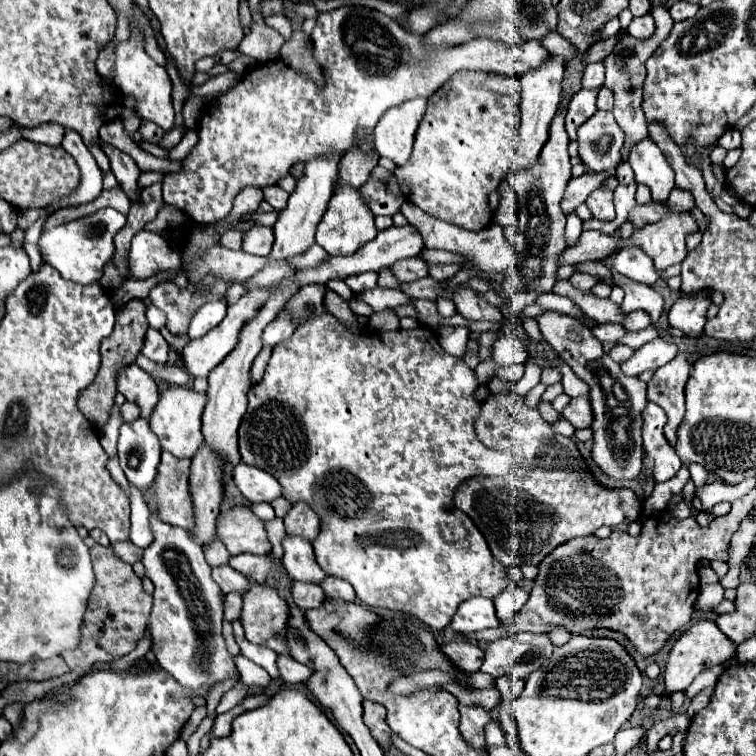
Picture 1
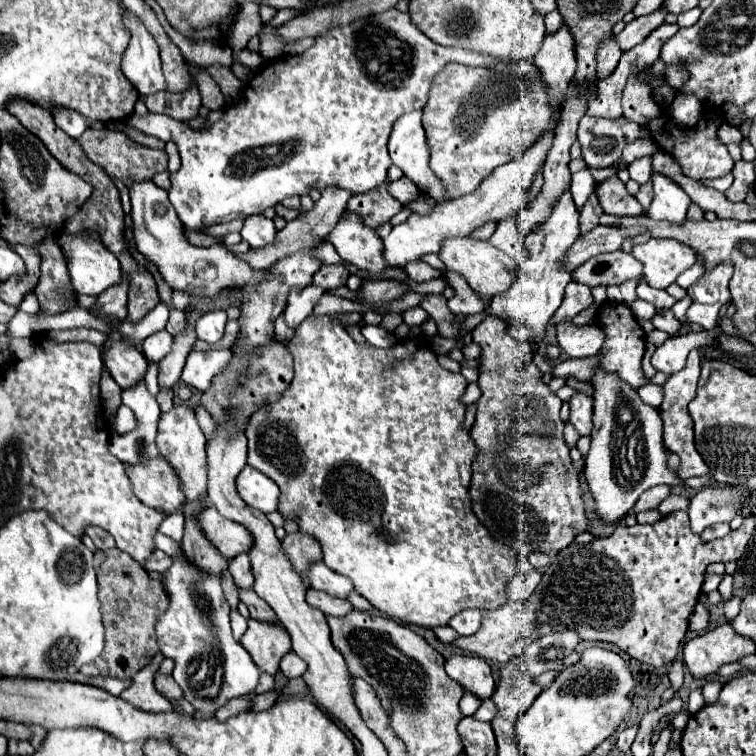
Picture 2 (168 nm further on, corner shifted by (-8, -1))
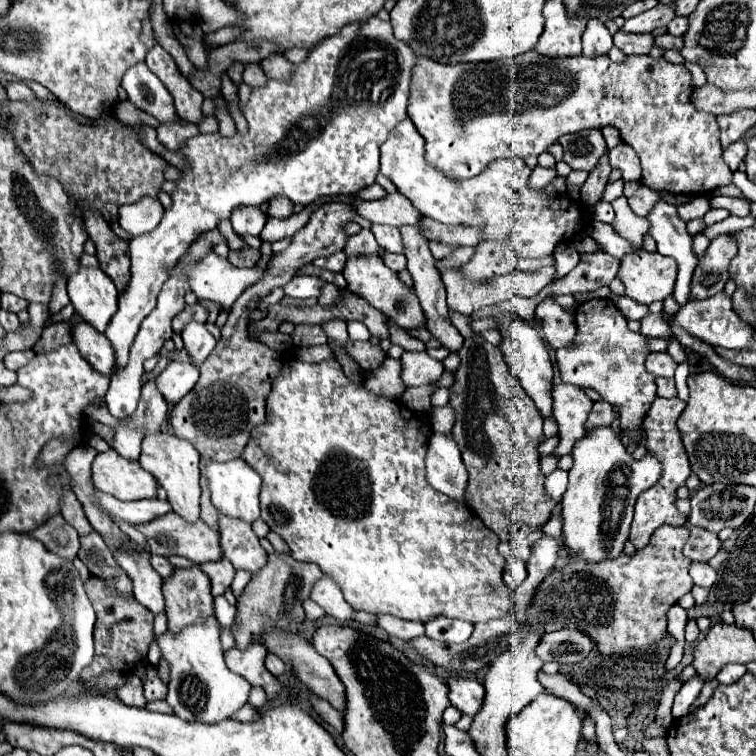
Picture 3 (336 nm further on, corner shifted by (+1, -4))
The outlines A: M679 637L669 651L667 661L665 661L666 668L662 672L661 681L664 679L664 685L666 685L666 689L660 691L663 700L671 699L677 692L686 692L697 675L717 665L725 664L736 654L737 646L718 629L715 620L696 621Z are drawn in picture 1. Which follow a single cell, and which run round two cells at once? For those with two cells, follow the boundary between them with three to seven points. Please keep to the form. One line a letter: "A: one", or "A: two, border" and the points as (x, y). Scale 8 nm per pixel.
A: one

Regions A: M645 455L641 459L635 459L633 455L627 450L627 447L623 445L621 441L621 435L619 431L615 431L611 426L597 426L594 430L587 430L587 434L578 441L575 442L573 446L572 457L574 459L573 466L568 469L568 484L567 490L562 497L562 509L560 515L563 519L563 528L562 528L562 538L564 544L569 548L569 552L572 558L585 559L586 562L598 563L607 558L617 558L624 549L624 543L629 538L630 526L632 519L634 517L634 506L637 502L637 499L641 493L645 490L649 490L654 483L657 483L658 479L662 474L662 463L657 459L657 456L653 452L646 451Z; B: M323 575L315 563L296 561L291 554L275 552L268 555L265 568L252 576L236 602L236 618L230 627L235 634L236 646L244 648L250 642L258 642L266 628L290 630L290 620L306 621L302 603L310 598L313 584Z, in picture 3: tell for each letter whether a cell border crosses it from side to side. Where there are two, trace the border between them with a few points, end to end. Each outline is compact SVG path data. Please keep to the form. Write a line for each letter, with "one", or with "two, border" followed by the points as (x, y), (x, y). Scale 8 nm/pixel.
A: one
B: one

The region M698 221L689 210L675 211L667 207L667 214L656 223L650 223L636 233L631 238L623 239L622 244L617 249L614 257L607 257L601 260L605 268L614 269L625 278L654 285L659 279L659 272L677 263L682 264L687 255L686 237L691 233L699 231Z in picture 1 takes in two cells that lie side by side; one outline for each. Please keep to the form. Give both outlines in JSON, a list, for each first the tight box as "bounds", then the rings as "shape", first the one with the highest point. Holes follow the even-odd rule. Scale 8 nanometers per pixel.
[{"bounds":[621,207,699,272],"shape":[[[667,207],[667,214],[656,223],[650,223],[631,238],[623,239],[621,248],[634,244],[654,261],[657,272],[677,263],[682,264],[687,255],[686,237],[699,231],[698,221],[689,210],[675,211]]]},{"bounds":[601,244,659,285],"shape":[[[631,244],[628,247],[619,247],[614,257],[607,257],[601,260],[605,268],[614,269],[625,278],[654,285],[659,279],[659,272],[654,266],[654,261],[640,247]]]}]

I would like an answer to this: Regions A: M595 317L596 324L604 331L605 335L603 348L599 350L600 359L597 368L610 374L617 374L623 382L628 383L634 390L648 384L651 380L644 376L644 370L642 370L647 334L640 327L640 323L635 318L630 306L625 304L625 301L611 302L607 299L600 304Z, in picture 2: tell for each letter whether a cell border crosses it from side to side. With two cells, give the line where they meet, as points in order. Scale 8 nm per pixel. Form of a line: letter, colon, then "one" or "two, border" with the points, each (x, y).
A: one

